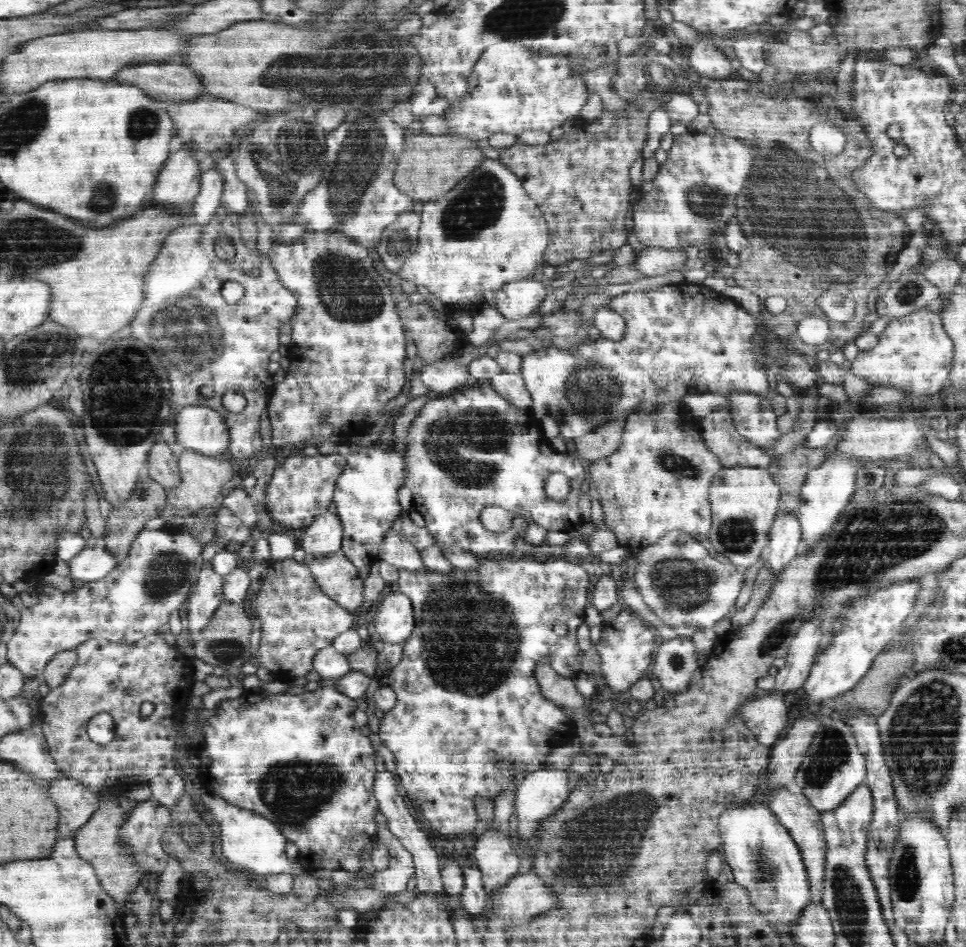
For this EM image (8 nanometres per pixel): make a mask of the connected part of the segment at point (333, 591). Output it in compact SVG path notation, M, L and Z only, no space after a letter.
M341 552L306 560L321 590L338 605L356 613L364 602L364 580L358 577L359 569Z

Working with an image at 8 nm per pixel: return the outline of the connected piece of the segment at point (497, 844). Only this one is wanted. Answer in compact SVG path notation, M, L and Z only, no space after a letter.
M490 826L484 834L472 840L477 868L483 876L483 885L491 898L496 890L504 888L517 875L524 861L514 853L509 834L500 834Z

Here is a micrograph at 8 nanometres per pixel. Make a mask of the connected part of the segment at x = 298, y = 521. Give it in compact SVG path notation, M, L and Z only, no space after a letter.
M341 454L287 456L274 469L274 476L266 488L265 508L270 510L270 515L275 521L285 525L287 531L301 532L311 526L320 514L328 512L338 477L345 468L346 459Z

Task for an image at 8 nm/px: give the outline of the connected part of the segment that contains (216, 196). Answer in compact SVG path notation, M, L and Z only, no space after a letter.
M211 169L201 174L201 186L194 201L193 224L205 225L213 220L217 208L222 204L222 192L224 191L224 178L218 169Z

